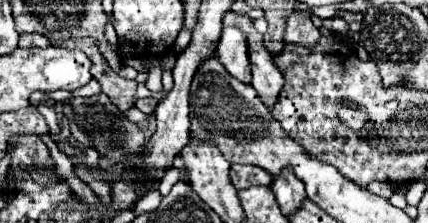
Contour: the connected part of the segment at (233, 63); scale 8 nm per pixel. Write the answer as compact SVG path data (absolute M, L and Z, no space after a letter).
M225 28L217 44L219 60L231 76L243 84L251 84L251 64L247 54L247 40L239 28Z

